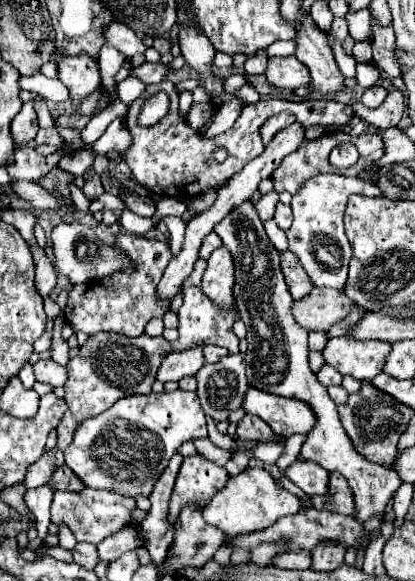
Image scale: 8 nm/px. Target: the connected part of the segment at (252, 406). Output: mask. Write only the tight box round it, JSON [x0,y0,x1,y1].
[244,387,316,437]

